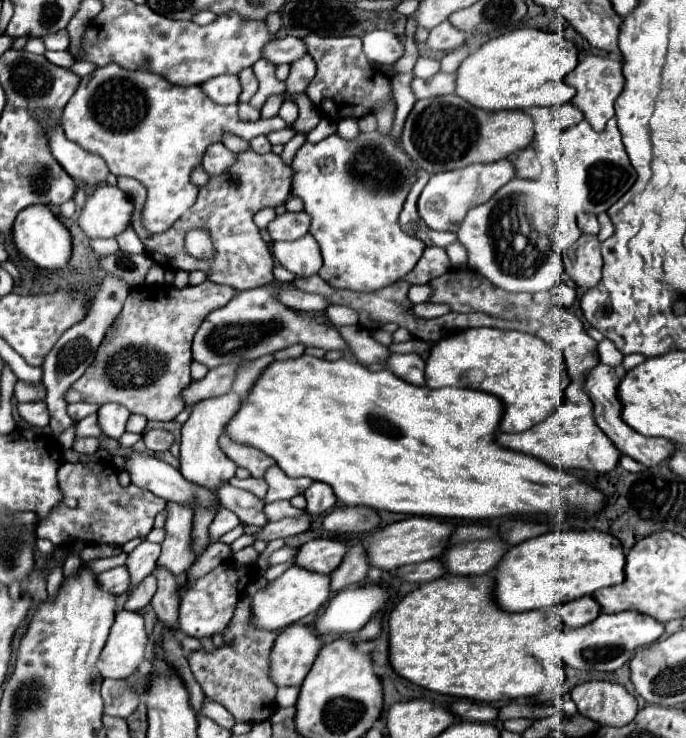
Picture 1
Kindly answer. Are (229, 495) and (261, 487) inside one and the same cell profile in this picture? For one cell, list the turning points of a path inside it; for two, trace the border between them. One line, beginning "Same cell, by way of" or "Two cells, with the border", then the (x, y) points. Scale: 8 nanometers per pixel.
Two cells, with the border (230, 481), (230, 483), (233, 486), (248, 490), (249, 492), (252, 492), (255, 496), (257, 496), (257, 498), (265, 500)

